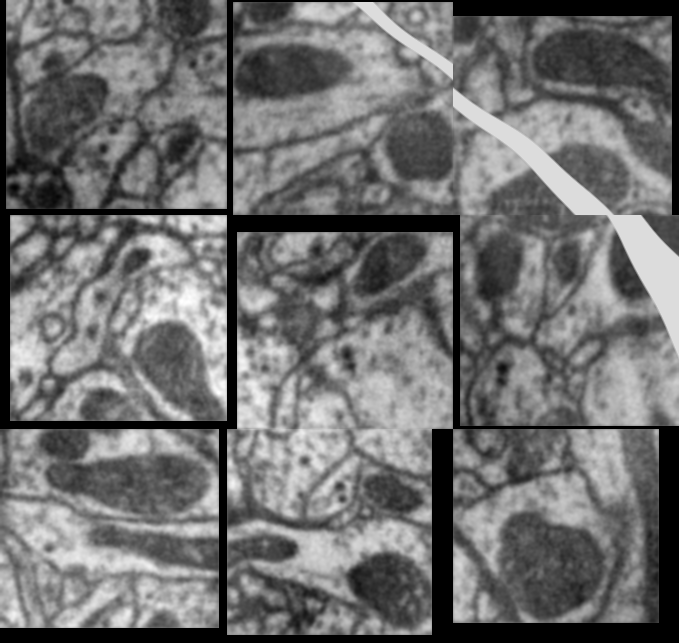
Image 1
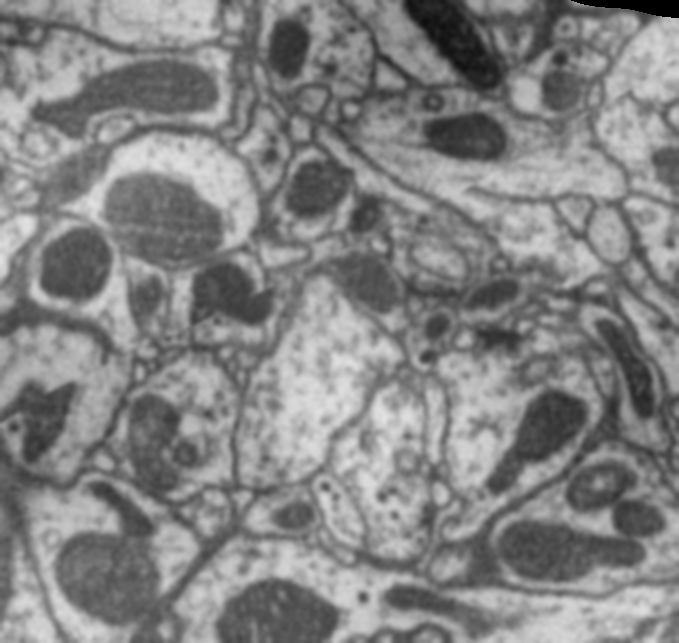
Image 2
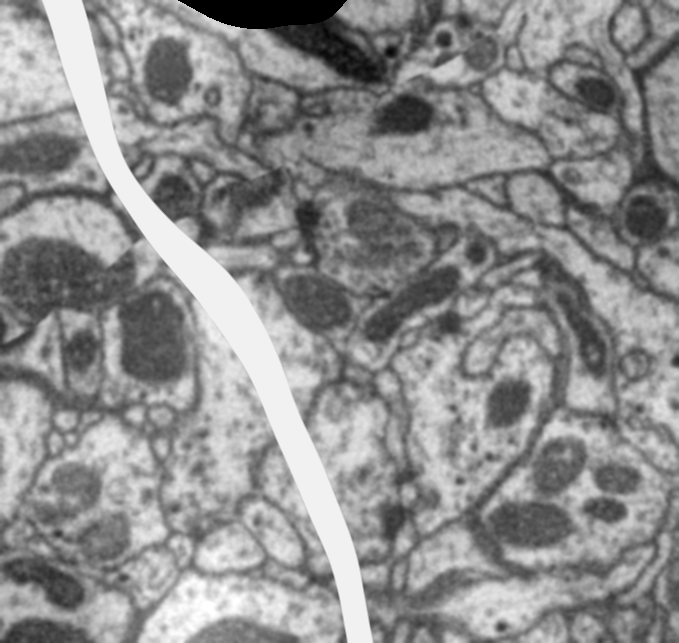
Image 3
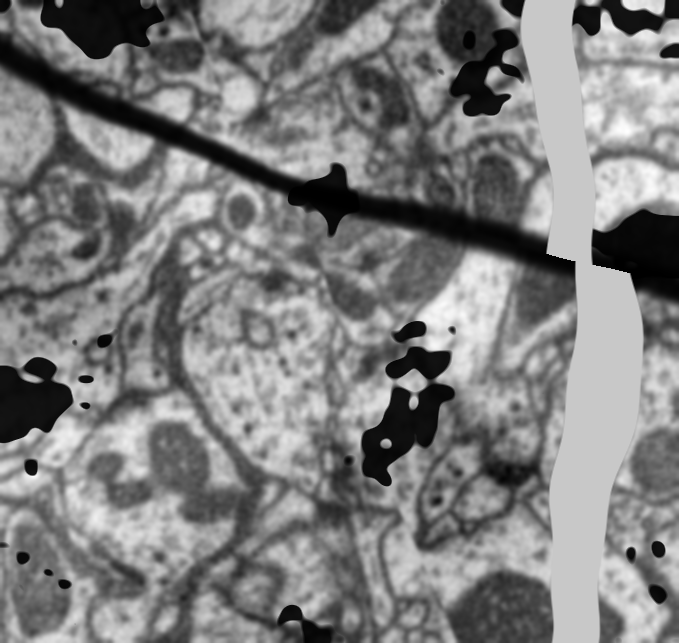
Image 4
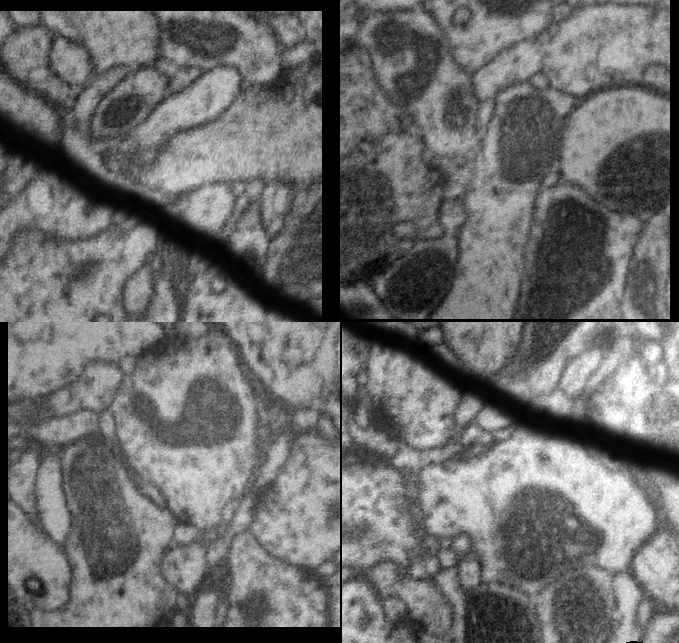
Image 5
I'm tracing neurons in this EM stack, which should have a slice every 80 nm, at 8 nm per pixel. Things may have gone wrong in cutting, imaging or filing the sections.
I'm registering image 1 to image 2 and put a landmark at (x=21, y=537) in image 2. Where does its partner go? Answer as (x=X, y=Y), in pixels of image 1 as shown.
(x=646, y=545)

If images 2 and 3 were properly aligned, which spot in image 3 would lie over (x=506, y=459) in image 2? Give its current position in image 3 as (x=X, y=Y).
(x=474, y=444)

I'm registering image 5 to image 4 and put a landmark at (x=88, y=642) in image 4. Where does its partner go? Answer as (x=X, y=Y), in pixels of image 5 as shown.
(x=151, y=584)

